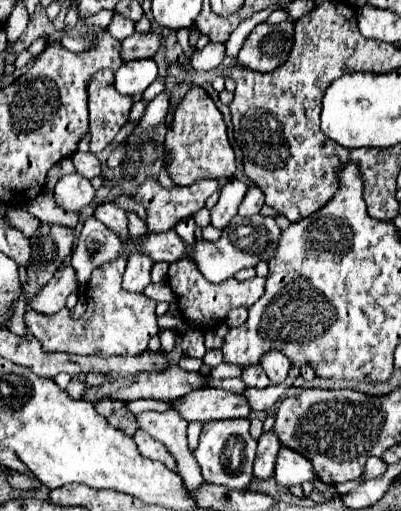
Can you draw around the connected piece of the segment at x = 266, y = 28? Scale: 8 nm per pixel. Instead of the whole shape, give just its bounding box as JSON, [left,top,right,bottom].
[237,20,293,72]

